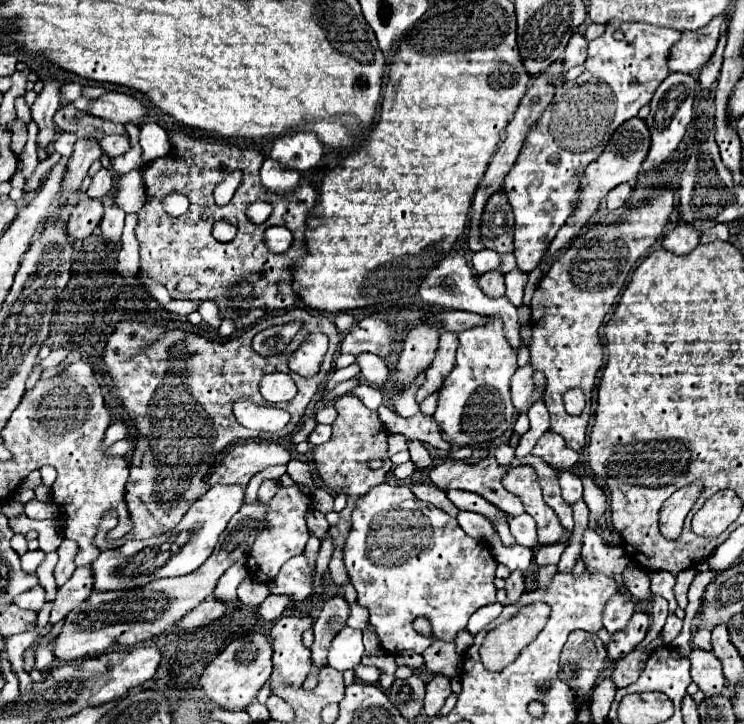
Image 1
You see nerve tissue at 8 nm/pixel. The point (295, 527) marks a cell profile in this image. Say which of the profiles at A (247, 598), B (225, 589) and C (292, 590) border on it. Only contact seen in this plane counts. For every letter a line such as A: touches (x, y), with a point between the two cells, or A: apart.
A: touches (257, 579)
B: touches (247, 567)
C: touches (281, 566)

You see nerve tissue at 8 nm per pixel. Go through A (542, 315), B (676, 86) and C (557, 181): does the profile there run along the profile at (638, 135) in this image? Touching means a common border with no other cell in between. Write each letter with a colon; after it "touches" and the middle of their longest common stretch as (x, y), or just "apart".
A: touches (570, 241)
B: touches (648, 147)
C: touches (579, 180)

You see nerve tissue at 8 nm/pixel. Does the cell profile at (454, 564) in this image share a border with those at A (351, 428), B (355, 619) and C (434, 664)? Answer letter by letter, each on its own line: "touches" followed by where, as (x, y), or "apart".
A: touches (370, 489)
B: touches (366, 608)
C: touches (434, 641)

